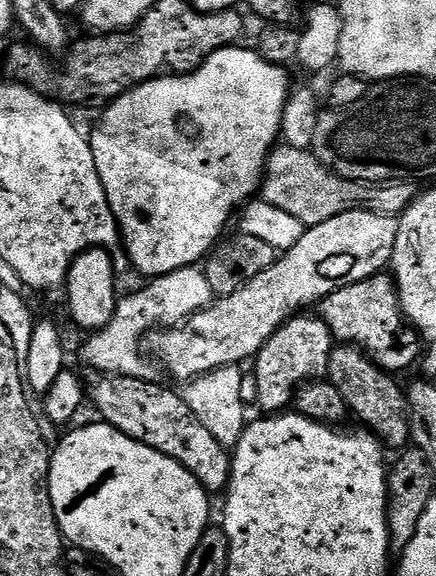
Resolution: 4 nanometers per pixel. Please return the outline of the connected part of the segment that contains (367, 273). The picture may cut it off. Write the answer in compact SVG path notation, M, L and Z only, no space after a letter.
M351 209L350 211L342 211L342 215L334 215L334 219L326 219L326 223L318 223L317 225L309 225L304 230L302 239L298 239L298 243L294 243L294 247L283 250L277 256L276 261L266 267L266 271L262 271L262 275L258 275L254 279L250 279L250 283L246 283L246 287L238 287L238 291L234 291L234 295L226 295L219 298L215 303L206 309L200 310L194 316L188 318L187 321L175 326L165 328L163 331L153 331L146 338L146 349L149 354L156 353L155 360L164 364L164 369L179 383L187 383L197 377L204 377L208 373L214 372L215 369L225 369L228 365L239 366L240 361L251 362L256 354L260 352L260 348L268 342L270 335L274 335L274 331L278 331L290 318L297 316L307 305L315 306L324 300L334 291L338 291L342 287L346 287L350 283L358 283L362 279L370 279L376 273L383 273L391 266L392 256L394 255L394 243L398 243L398 220L391 213L372 213L369 209Z

